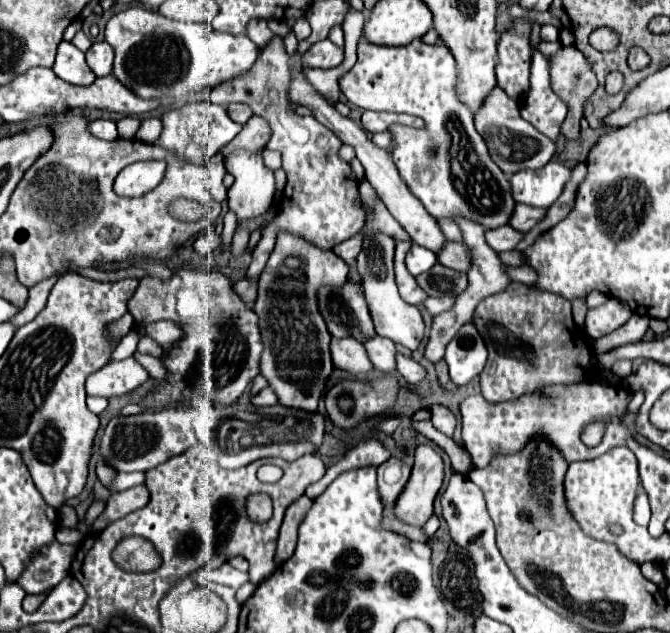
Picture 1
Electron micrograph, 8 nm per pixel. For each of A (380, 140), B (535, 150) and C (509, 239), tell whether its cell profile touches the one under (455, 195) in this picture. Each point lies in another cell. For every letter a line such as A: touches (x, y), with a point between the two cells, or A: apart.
A: touches (393, 145)
B: touches (487, 147)
C: touches (497, 227)

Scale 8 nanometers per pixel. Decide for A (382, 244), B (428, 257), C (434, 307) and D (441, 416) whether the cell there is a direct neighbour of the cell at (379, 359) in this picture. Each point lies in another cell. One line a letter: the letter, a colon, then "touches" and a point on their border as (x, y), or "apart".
A: touches (386, 337)
B: apart
C: apart
D: apart

